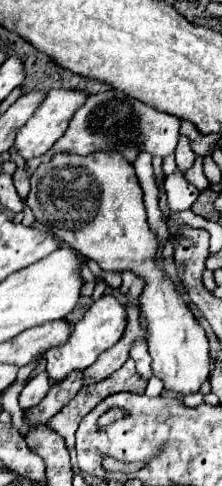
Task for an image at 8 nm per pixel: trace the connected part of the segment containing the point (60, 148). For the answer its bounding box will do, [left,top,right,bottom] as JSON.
[27,90,181,176]

